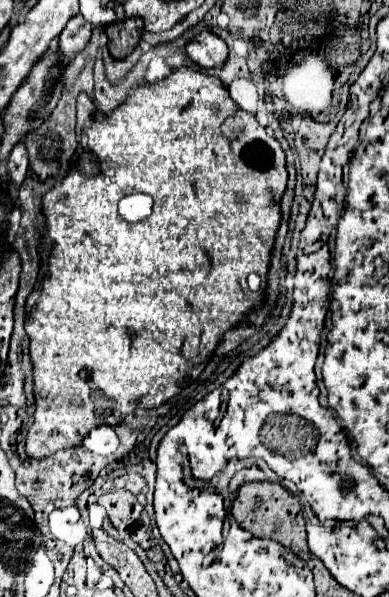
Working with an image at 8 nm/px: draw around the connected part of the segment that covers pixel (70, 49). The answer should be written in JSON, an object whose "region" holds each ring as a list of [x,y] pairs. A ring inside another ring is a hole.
{"region":[[[71,18],[67,26],[63,28],[59,36],[59,48],[61,48],[61,58],[69,62],[79,50],[85,48],[91,36],[91,24],[85,18]]]}

